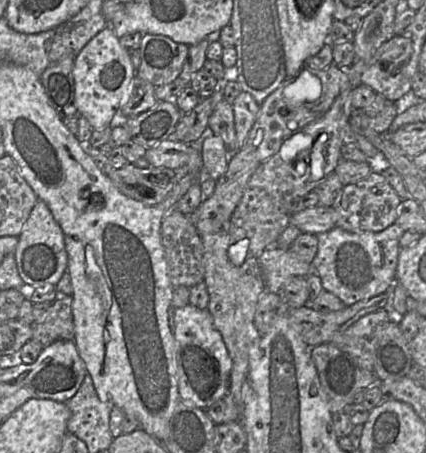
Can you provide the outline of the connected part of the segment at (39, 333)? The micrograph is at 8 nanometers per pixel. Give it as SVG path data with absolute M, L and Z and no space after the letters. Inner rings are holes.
M58 293L46 319L32 325L32 340L39 342L44 347L58 340L74 341L72 302L72 295L60 295Z

